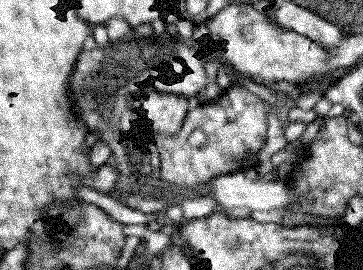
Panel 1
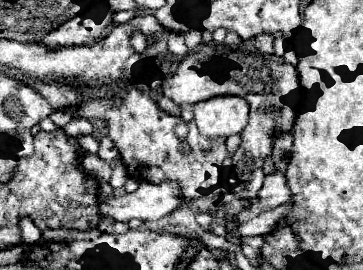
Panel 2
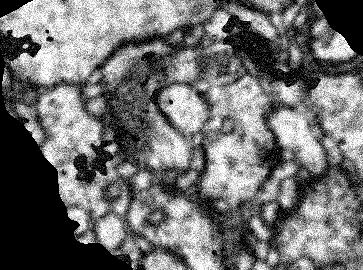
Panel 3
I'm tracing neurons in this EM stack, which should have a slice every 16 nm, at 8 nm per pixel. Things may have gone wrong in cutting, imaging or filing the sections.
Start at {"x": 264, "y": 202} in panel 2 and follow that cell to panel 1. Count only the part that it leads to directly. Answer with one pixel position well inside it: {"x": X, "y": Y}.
{"x": 105, "y": 180}

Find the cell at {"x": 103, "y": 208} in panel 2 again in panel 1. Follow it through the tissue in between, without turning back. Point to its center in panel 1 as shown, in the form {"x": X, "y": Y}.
{"x": 232, "y": 191}

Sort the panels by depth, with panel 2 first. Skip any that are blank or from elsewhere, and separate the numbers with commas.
2, 3, 1

